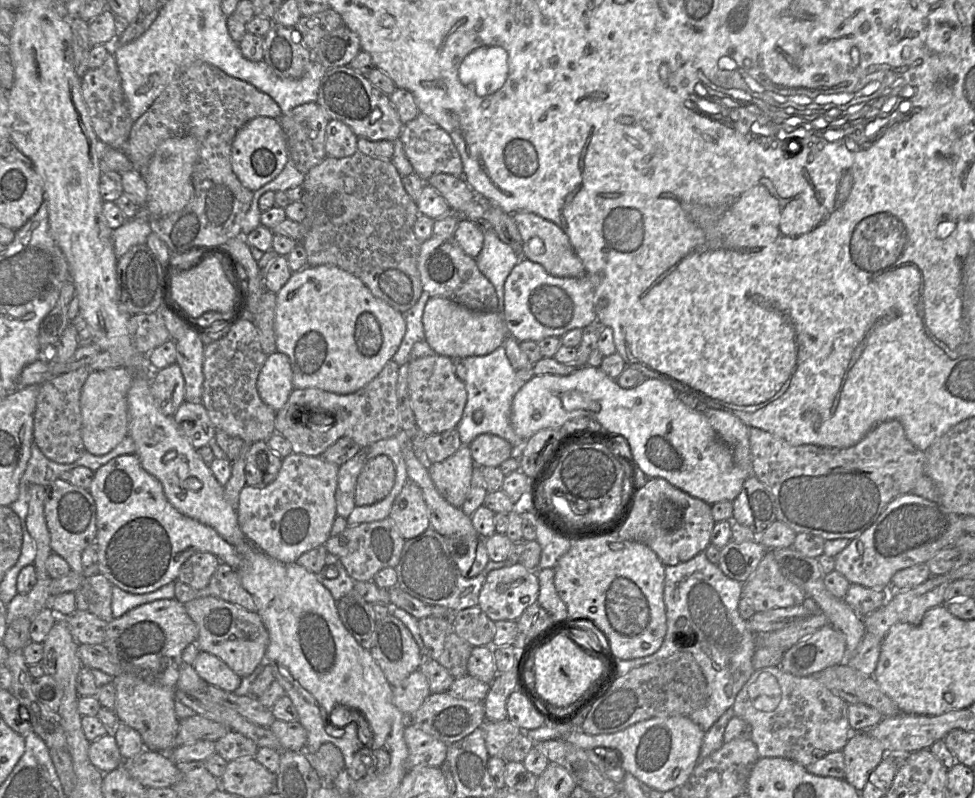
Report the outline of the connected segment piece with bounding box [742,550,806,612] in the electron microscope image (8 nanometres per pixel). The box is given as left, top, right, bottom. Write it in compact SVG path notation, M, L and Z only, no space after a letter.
M767 550L750 578L743 583L742 597L750 601L755 612L764 612L774 608L786 608L801 605L806 599L805 592L789 581L781 572L772 550Z

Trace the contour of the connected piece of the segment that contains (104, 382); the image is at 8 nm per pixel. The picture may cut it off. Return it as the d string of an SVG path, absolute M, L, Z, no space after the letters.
M126 367L91 371L81 395L82 440L85 450L95 456L112 451L128 436L127 393L133 380L133 371Z

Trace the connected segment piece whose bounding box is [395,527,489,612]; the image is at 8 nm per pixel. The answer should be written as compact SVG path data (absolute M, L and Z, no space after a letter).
M431 527L419 536L405 540L395 570L397 587L426 604L442 606L451 612L478 606L479 593L489 573L481 572L472 578L463 576L450 554L447 538Z

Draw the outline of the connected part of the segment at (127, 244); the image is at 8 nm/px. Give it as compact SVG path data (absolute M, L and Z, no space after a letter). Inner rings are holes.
M147 218L127 219L123 225L112 231L116 258L119 259L134 245L146 244L147 237L151 232Z

